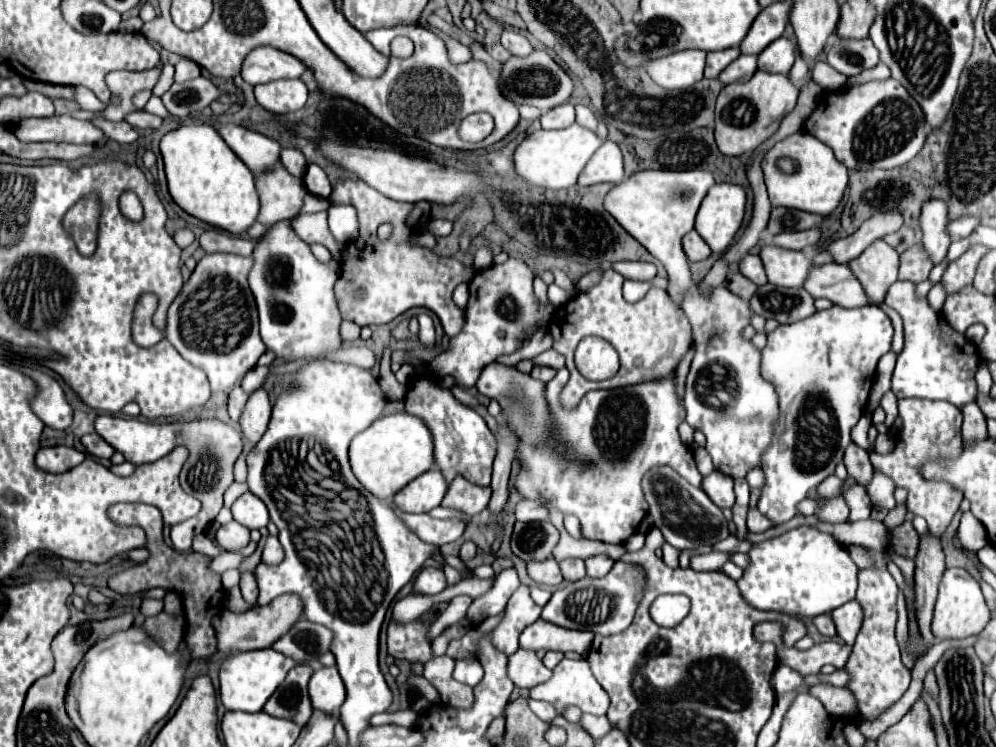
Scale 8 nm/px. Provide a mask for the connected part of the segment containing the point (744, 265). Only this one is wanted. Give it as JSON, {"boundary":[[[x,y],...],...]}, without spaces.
{"boundary":[[[746,255],[740,263],[740,273],[756,285],[766,285],[766,271],[758,255]]]}

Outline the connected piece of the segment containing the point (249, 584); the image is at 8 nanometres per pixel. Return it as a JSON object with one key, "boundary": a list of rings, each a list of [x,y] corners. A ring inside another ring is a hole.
{"boundary":[[[244,573],[240,579],[240,589],[242,589],[242,597],[244,601],[254,607],[256,599],[258,599],[258,587],[256,587],[256,579],[252,573]]]}

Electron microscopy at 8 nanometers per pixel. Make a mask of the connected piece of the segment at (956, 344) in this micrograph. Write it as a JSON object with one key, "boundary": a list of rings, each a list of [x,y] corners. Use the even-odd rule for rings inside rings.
{"boundary":[[[896,281],[888,293],[886,293],[886,305],[896,309],[904,321],[904,349],[898,355],[896,369],[892,375],[892,393],[902,399],[902,397],[920,397],[920,399],[944,399],[956,407],[974,401],[976,397],[976,381],[974,373],[978,369],[978,349],[972,341],[968,341],[964,335],[956,333],[942,313],[934,311],[926,299],[916,299],[914,297],[914,283],[910,281]]]}

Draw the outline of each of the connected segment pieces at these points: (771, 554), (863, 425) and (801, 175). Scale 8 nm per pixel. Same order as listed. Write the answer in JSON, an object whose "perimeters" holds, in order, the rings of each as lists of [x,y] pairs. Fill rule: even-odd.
{"perimeters":[[[[802,525],[778,537],[754,543],[748,551],[748,567],[738,579],[738,589],[746,605],[760,611],[784,611],[800,617],[832,613],[856,595],[858,567],[832,535]]],[[[862,415],[860,421],[856,423],[856,427],[852,429],[852,441],[858,443],[858,447],[862,447],[864,451],[870,451],[870,439],[868,439],[870,425],[872,425],[870,415]]],[[[804,129],[778,141],[766,153],[762,171],[772,207],[802,209],[822,217],[828,217],[840,205],[848,187],[848,169],[834,157],[834,151]]]]}

